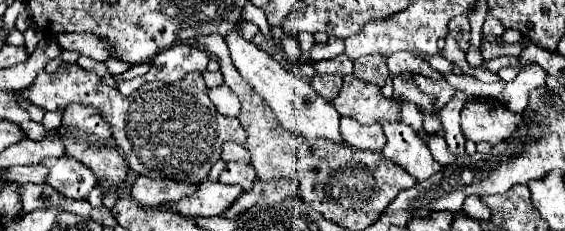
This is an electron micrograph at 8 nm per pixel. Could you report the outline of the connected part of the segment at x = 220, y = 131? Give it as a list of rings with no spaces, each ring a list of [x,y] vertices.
[[[72,63],[56,73],[38,73],[24,95],[46,111],[60,111],[70,103],[96,109],[110,125],[116,147],[122,151],[128,167],[136,175],[152,179],[160,177],[186,183],[204,183],[212,165],[220,159],[224,143],[246,143],[246,131],[240,121],[220,115],[210,101],[202,75],[186,75],[182,83],[174,85],[144,83],[138,91],[134,91],[134,95],[124,97],[116,87],[106,85],[94,73],[88,73]]]

